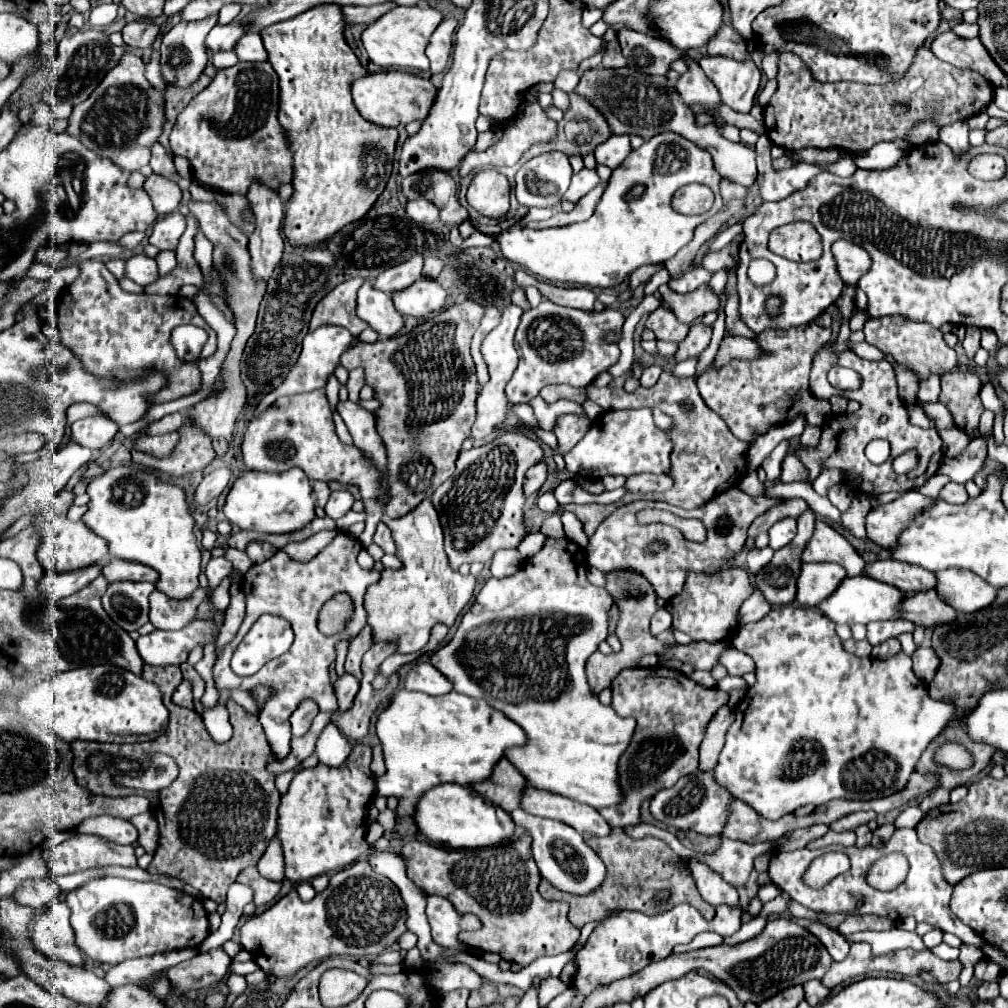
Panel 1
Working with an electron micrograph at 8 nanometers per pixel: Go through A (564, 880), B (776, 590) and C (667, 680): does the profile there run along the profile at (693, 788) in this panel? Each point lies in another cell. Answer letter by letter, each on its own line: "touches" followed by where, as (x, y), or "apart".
A: apart
B: apart
C: touches (675, 783)

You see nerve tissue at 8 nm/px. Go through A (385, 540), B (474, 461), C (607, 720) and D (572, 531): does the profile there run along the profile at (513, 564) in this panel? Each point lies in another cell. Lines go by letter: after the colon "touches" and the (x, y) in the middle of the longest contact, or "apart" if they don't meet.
A: apart
B: touches (498, 550)
C: touches (512, 574)
D: apart

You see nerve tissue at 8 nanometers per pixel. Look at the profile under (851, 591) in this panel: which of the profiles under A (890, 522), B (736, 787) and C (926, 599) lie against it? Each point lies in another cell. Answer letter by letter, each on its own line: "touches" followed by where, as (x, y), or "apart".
A: apart
B: touches (825, 616)
C: touches (901, 605)

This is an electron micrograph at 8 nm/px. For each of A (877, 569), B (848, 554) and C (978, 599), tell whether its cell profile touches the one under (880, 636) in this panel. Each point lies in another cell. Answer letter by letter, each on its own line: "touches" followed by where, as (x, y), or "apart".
A: apart
B: apart
C: apart

